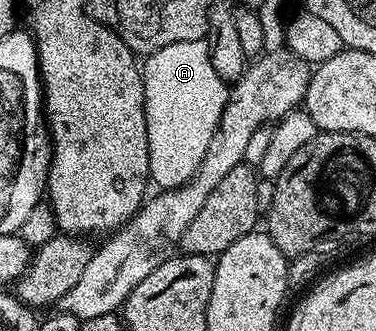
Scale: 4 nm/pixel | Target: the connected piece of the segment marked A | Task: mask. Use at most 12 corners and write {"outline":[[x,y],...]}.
{"outline":[[207,39],[143,61],[148,175],[181,188],[229,85]]}

